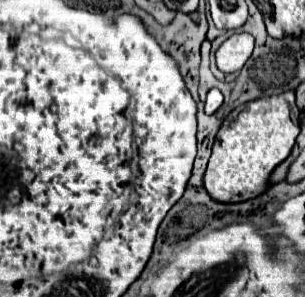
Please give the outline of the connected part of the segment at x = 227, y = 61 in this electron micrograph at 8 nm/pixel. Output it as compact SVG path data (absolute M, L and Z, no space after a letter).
M245 31L233 33L229 39L223 41L223 45L215 53L217 67L223 73L239 71L245 65L245 61L251 57L253 45L255 45L255 39L251 33L245 33Z

